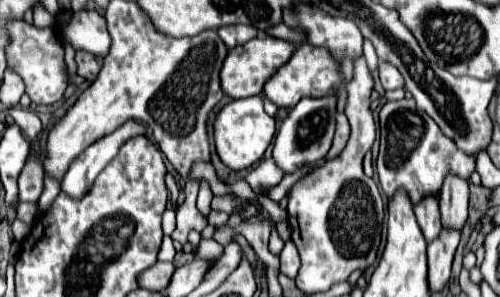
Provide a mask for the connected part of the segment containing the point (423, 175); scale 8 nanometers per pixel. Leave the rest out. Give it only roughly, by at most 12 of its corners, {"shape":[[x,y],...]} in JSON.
{"shape":[[411,100],[379,110],[381,188],[417,204],[445,174],[467,178],[461,154]]}

